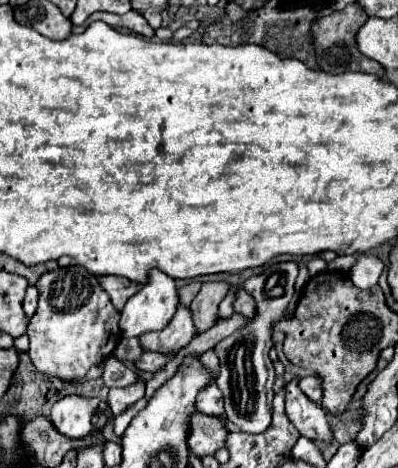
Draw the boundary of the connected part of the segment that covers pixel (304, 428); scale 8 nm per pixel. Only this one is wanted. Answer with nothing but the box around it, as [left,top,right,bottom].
[286,381,334,445]

